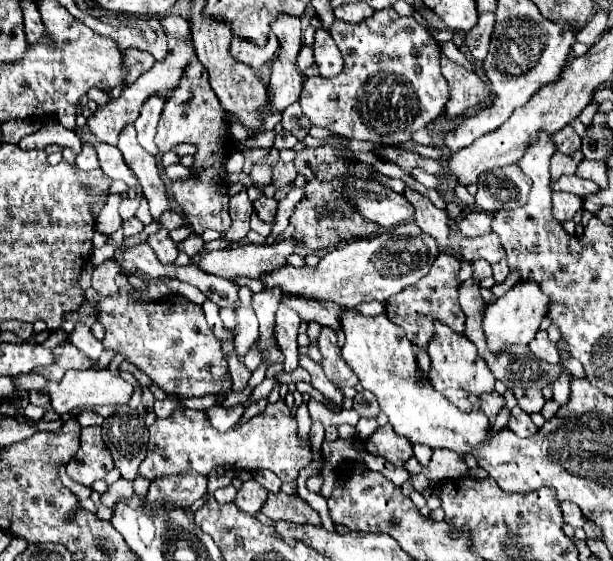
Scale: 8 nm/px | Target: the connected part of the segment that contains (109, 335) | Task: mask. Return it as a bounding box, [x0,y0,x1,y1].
[84,284,232,398]

